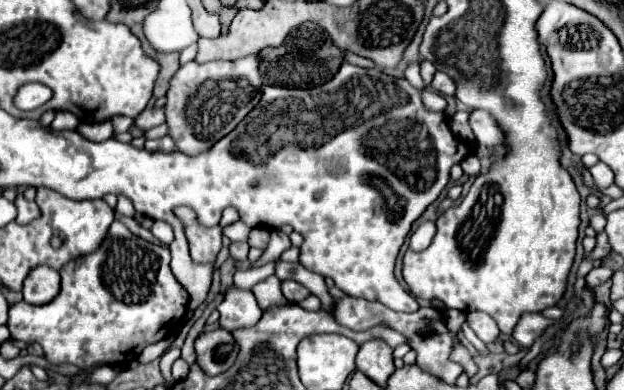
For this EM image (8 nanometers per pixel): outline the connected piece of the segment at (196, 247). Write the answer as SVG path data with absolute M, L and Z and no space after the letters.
M185 206L176 207L174 212L185 225L191 258L195 262L215 262L221 250L221 238L223 238L221 226L213 228L201 226L197 222L195 212Z

